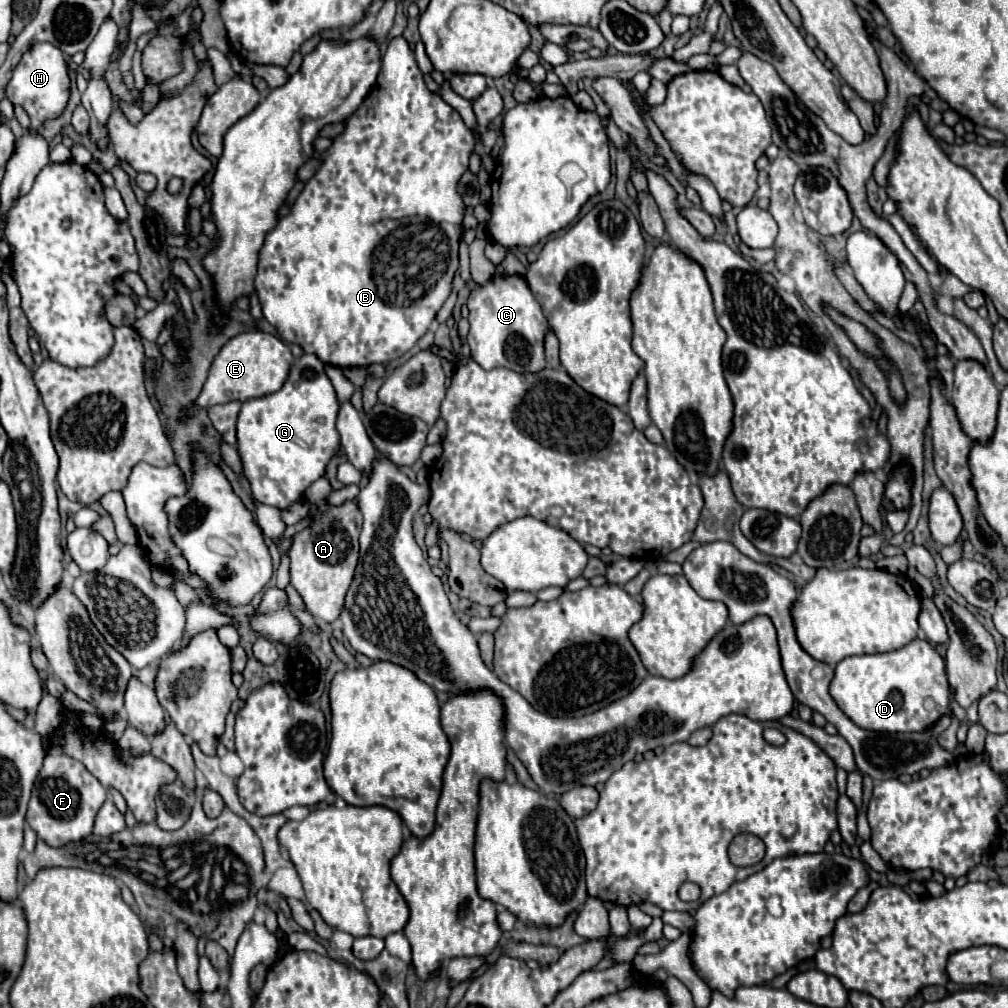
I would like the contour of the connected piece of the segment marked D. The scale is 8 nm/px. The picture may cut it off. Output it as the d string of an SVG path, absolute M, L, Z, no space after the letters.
M918 638L894 652L844 658L834 670L830 696L854 724L874 732L922 732L934 726L950 704L944 660Z

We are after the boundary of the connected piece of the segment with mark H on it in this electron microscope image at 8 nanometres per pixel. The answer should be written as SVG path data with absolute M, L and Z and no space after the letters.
M36 42L36 46L24 52L6 86L6 98L12 104L20 104L36 126L40 126L48 118L60 116L60 112L66 108L68 96L70 96L68 62L64 54L50 42Z

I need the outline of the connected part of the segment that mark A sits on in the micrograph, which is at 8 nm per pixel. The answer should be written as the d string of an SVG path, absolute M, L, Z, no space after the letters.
M352 500L338 508L320 502L318 514L310 520L312 526L294 536L294 544L290 548L290 578L292 586L302 596L306 610L314 618L332 624L342 612L344 598L358 564L358 534L362 530L360 510Z

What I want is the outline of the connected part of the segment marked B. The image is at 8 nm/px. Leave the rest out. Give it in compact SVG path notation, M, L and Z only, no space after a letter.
M402 36L390 40L386 54L382 58L382 70L378 74L378 82L360 108L346 120L346 130L334 138L334 144L322 154L320 170L306 182L302 194L294 202L290 214L278 222L274 230L270 230L264 238L264 246L260 250L258 274L254 278L256 294L262 304L264 318L278 330L278 334L292 344L304 348L306 354L316 354L322 362L334 364L340 368L348 366L370 366L374 362L390 362L406 354L430 328L436 312L442 308L446 298L450 296L452 278L458 268L458 240L462 234L462 216L464 202L460 194L456 194L456 182L460 174L468 168L470 154L474 152L474 136L472 130L464 124L460 114L448 106L438 94L430 92L422 80L422 72L416 64L408 42Z

